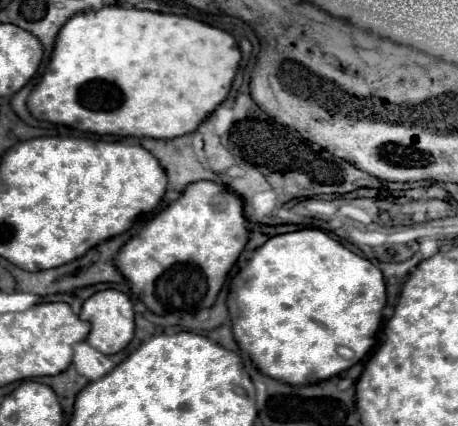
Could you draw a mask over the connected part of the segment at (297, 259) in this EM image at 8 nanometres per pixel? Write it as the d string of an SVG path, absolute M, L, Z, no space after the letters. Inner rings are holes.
M301 228L295 232L287 232L287 234L277 234L273 238L269 238L263 246L259 246L251 260L247 262L247 266L235 276L231 290L229 290L229 298L227 298L227 306L229 306L229 314L233 320L233 336L239 344L241 350L245 350L251 360L255 362L255 366L265 374L271 376L275 380L283 380L287 384L311 384L311 382L321 382L321 380L329 380L345 370L349 370L353 364L357 364L359 360L363 360L371 350L378 347L379 339L377 332L383 332L384 328L380 328L382 322L383 306L385 306L385 282L383 282L383 274L377 266L373 266L367 258L357 256L355 252L351 252L349 248L345 248L339 240L331 238L327 232L319 230L319 228Z

